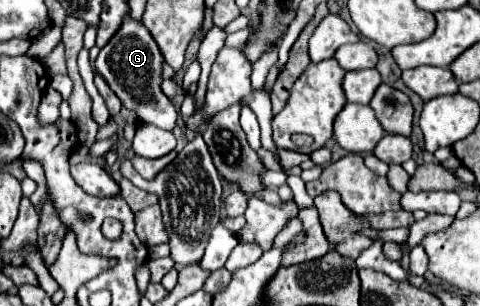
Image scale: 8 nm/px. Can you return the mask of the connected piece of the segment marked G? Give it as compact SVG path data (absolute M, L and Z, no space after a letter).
M132 16L126 18L118 34L100 50L100 56L96 58L96 72L102 74L102 78L108 82L108 86L118 94L122 104L128 110L134 110L142 122L150 122L162 130L174 130L176 126L176 108L174 104L164 96L160 84L160 72L162 72L162 54L158 50L158 44L146 30L142 22L132 20Z

